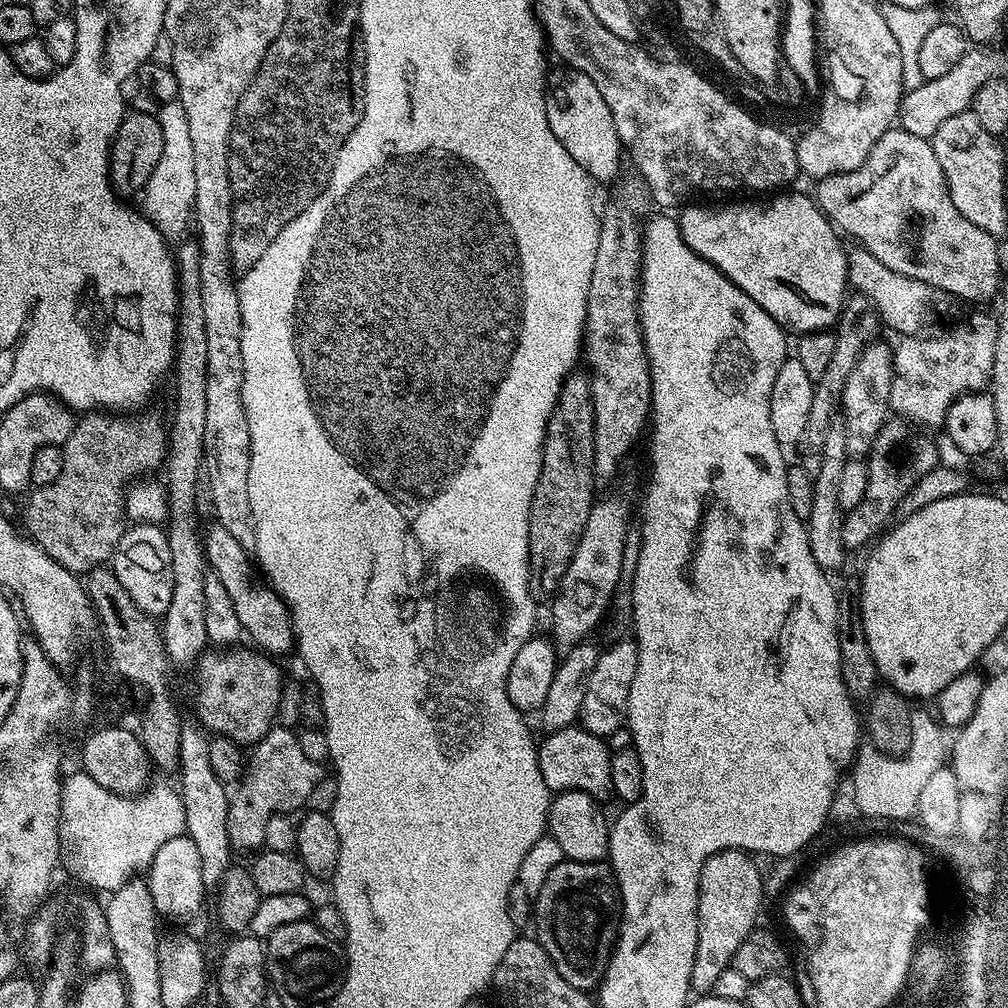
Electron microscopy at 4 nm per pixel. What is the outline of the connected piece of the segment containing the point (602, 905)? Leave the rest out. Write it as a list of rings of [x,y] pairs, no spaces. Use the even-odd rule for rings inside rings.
[[[565,859],[535,893],[535,939],[550,954],[558,974],[581,990],[592,990],[604,979],[605,961],[612,954],[622,923],[620,887],[607,863]]]

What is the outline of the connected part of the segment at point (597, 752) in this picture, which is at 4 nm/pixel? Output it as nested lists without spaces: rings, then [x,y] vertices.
[[[573,726],[547,733],[543,738],[537,747],[537,756],[549,792],[578,790],[595,798],[603,798],[612,792],[612,752],[601,737],[590,734],[583,726]]]

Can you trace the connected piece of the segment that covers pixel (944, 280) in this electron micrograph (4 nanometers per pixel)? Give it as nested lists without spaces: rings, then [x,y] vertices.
[[[893,126],[889,128],[886,134],[882,134],[882,138],[878,138],[878,142],[874,142],[874,150],[870,150],[866,162],[862,162],[862,166],[858,166],[858,170],[835,172],[833,176],[823,177],[817,184],[820,185],[817,186],[816,192],[814,191],[814,199],[820,205],[820,209],[824,211],[825,216],[832,221],[833,225],[845,237],[847,237],[846,235],[853,236],[856,239],[855,243],[859,247],[865,248],[878,262],[882,262],[883,266],[889,267],[890,270],[894,270],[898,274],[905,275],[906,278],[920,279],[922,282],[928,283],[934,290],[940,291],[941,288],[942,291],[949,292],[952,296],[961,296],[964,300],[988,300],[992,295],[995,297],[1001,291],[1001,289],[999,290],[1000,248],[996,245],[999,244],[997,237],[979,229],[978,226],[968,221],[958,212],[958,207],[954,206],[954,202],[951,201],[946,174],[943,173],[942,167],[938,164],[937,155],[934,154],[932,149],[931,139],[918,134],[910,134],[902,127]]]

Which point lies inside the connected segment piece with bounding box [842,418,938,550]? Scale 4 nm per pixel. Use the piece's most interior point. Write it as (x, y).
(899, 441)

